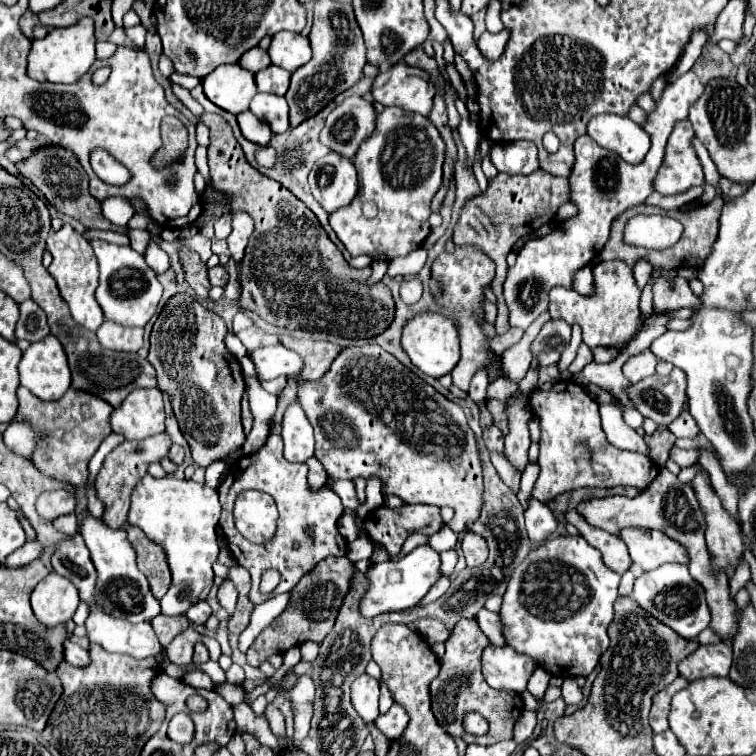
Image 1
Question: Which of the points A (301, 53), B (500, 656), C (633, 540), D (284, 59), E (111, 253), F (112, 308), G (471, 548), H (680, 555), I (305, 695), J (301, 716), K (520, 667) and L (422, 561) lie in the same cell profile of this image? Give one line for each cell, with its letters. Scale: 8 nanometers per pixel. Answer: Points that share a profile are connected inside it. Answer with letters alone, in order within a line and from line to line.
A D
B K
C H
E F
G
I J
L

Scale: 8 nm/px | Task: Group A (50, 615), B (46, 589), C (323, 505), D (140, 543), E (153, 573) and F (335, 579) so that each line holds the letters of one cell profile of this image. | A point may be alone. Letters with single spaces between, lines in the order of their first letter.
A B
C
D E
F

